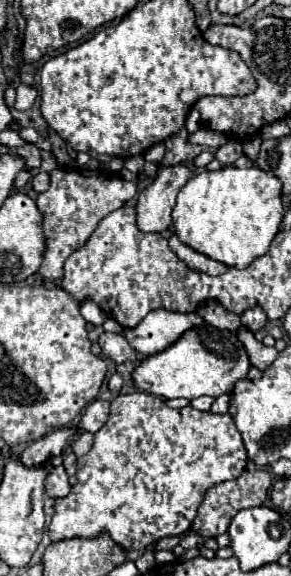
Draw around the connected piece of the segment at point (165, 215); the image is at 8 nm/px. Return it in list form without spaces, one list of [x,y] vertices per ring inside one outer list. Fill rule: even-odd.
[[[157,144],[153,148],[149,148],[145,152],[145,160],[157,164],[157,174],[155,174],[155,180],[139,194],[137,198],[137,226],[141,232],[165,232],[167,228],[171,228],[173,224],[173,218],[171,218],[171,212],[175,208],[175,198],[179,194],[179,190],[189,182],[189,178],[193,176],[193,168],[189,164],[173,164],[173,166],[163,166],[161,160],[165,156],[165,146],[163,144]]]

